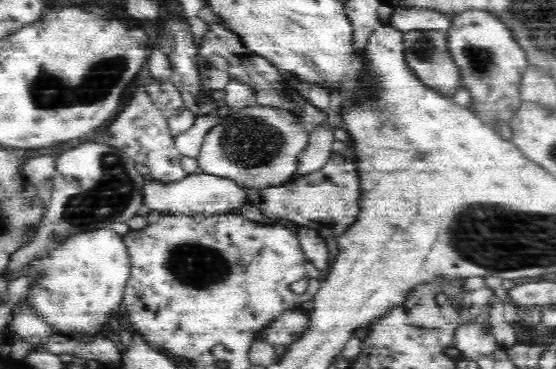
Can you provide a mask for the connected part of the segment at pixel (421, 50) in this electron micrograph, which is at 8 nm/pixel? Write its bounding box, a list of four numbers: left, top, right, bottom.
[403,31,467,99]

